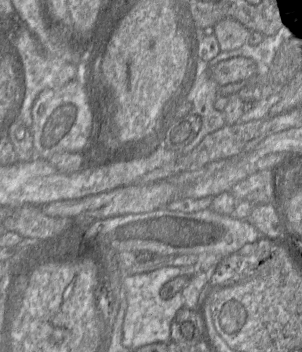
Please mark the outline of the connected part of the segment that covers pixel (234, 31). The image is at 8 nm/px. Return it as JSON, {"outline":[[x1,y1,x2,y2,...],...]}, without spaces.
{"outline":[[233,18,221,20,210,32,219,40,223,52,240,48,246,43,257,44,264,39,262,33]]}

